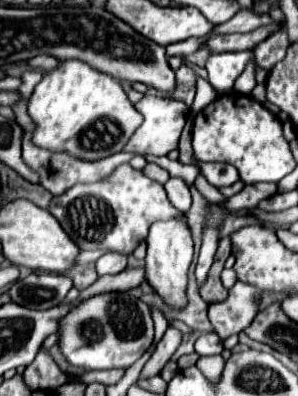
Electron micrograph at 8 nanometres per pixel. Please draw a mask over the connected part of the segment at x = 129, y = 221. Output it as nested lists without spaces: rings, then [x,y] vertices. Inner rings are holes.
[[[127,163],[119,165],[107,179],[101,179],[101,183],[77,183],[63,195],[53,197],[49,213],[81,251],[107,249],[121,255],[131,255],[135,247],[145,241],[151,223],[181,215],[181,211],[169,203],[161,183],[145,177]]]

